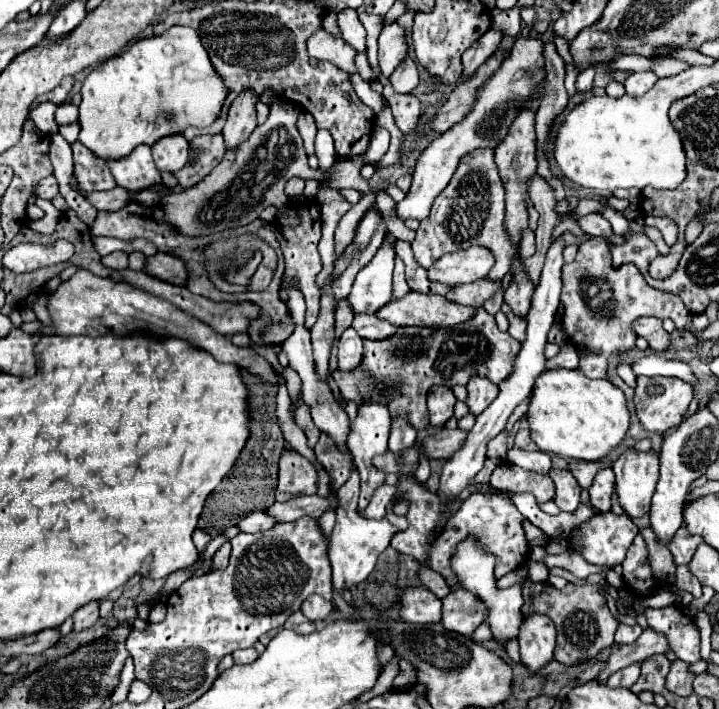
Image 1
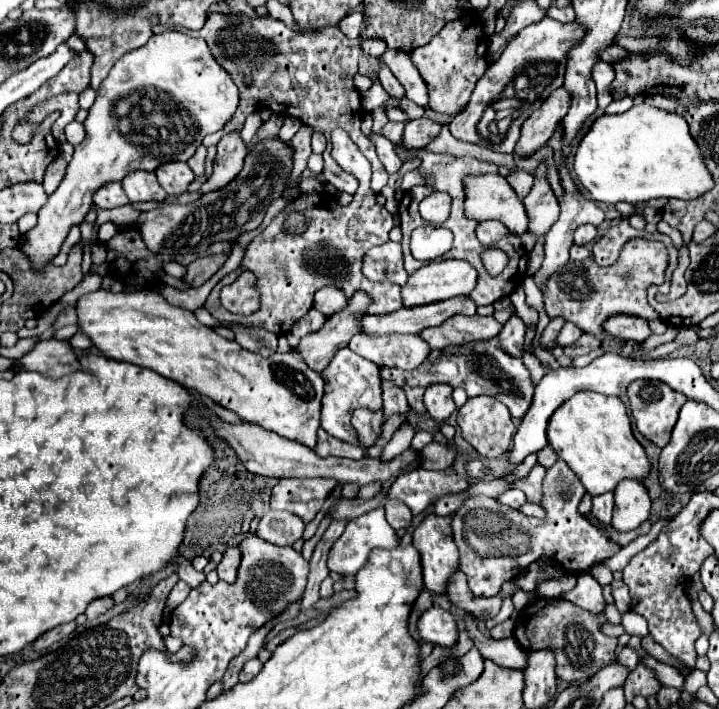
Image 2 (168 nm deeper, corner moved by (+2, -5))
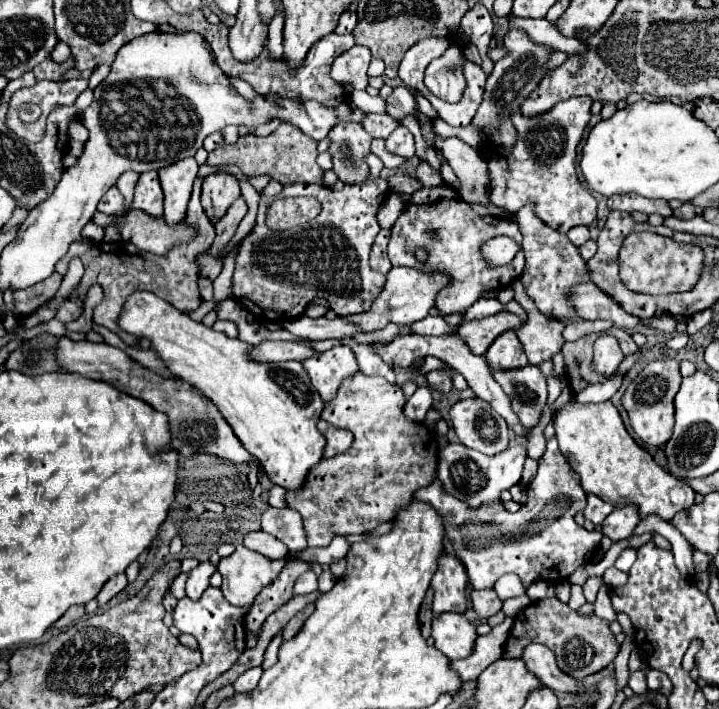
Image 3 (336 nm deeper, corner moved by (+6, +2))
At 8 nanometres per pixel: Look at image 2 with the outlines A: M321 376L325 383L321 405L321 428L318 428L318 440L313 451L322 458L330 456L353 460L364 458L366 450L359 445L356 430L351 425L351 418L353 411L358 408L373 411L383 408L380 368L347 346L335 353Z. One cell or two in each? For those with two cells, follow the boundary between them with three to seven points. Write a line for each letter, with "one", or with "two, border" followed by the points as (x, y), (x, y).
A: two, border (320, 428), (323, 428), (334, 437), (359, 445)

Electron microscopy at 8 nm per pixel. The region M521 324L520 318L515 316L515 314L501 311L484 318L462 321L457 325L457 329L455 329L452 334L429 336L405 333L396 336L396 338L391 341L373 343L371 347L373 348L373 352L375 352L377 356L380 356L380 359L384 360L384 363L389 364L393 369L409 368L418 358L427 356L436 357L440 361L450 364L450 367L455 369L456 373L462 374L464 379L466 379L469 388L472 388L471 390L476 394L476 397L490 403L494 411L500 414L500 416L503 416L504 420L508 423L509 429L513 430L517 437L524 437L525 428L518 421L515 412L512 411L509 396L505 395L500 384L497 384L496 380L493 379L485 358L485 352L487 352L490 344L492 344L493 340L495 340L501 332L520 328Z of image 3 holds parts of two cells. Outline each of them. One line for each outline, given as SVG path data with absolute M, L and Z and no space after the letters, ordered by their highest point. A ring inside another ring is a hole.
M501 311L484 318L462 321L452 334L459 336L473 354L483 356L501 332L520 328L521 324L515 314Z
M405 333L396 336L396 338L391 341L373 343L371 347L373 348L373 352L375 352L377 356L380 356L380 359L384 360L384 363L389 364L393 369L409 368L418 358L427 356L436 357L440 361L450 364L450 367L455 369L456 373L462 374L464 379L466 379L469 388L472 388L471 390L476 394L476 397L490 403L494 411L500 414L500 416L503 416L504 420L508 423L509 429L513 430L517 437L525 436L525 428L518 421L515 412L512 411L509 396L505 395L500 384L497 384L496 380L493 379L485 355L478 356L473 354L459 336L451 333L443 336Z

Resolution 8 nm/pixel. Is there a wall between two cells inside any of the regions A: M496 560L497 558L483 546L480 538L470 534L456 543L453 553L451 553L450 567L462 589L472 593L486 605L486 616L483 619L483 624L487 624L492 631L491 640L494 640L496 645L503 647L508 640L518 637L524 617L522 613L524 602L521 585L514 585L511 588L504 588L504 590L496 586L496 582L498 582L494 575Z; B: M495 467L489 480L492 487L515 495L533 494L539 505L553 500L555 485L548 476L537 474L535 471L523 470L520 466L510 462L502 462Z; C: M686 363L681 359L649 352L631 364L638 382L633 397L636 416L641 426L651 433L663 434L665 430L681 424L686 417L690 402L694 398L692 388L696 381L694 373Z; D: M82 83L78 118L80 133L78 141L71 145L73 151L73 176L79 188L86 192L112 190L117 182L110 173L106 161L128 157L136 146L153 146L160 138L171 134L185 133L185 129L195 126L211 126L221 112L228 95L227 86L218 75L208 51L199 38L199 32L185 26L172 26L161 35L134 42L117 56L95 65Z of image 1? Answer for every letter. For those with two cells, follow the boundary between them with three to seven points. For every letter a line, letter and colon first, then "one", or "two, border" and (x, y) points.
A: one
B: one
C: two, border (637, 376), (641, 374), (649, 376), (674, 376), (688, 381), (692, 385)
D: two, border (78, 141), (97, 157), (105, 161)

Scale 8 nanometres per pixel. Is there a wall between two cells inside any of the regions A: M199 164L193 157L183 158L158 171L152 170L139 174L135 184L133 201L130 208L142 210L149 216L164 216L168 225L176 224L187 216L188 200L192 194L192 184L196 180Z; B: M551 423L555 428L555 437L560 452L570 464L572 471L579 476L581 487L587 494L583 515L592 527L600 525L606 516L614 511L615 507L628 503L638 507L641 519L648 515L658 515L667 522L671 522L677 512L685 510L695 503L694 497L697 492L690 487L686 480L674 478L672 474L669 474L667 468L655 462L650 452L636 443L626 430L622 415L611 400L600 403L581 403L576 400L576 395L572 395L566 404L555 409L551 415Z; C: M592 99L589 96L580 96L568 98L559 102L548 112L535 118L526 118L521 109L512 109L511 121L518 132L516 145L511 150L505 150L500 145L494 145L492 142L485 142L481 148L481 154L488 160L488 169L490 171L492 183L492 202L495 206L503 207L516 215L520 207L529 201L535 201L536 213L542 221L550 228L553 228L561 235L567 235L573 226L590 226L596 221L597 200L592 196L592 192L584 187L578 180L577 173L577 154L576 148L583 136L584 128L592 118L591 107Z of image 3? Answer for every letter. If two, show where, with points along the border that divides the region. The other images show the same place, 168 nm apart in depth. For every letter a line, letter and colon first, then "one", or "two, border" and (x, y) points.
A: two, border (157, 171), (156, 174), (162, 192), (163, 214)
B: two, border (587, 495), (597, 495), (609, 501), (614, 507)
C: one

